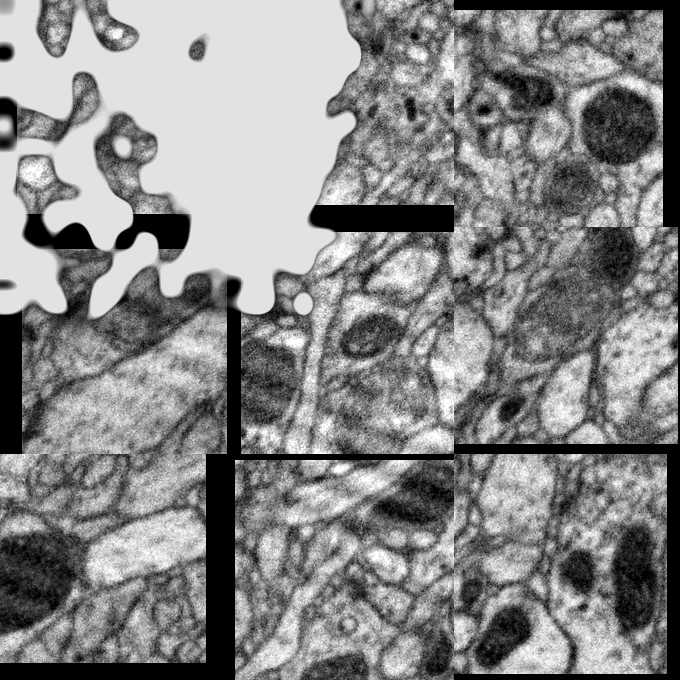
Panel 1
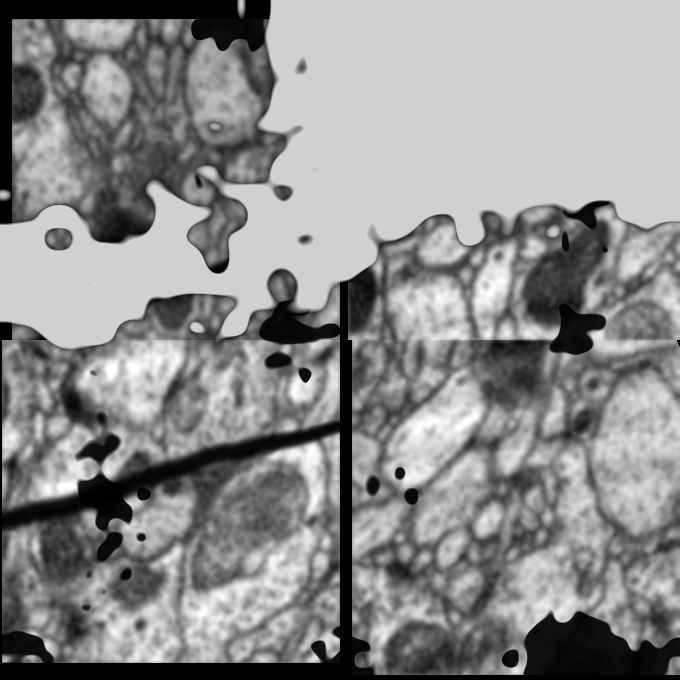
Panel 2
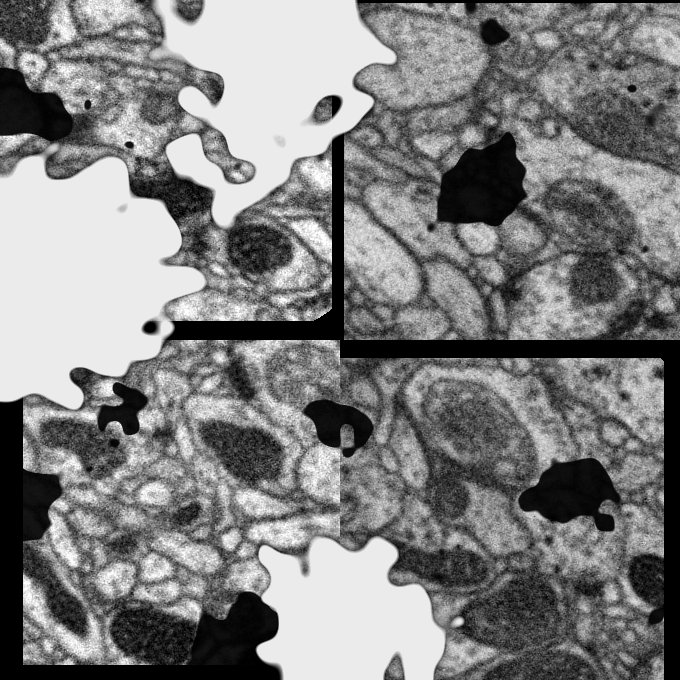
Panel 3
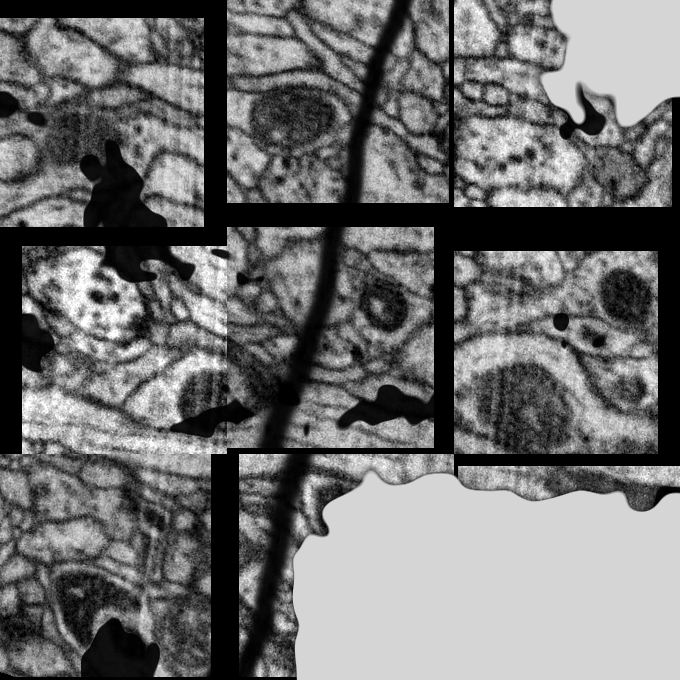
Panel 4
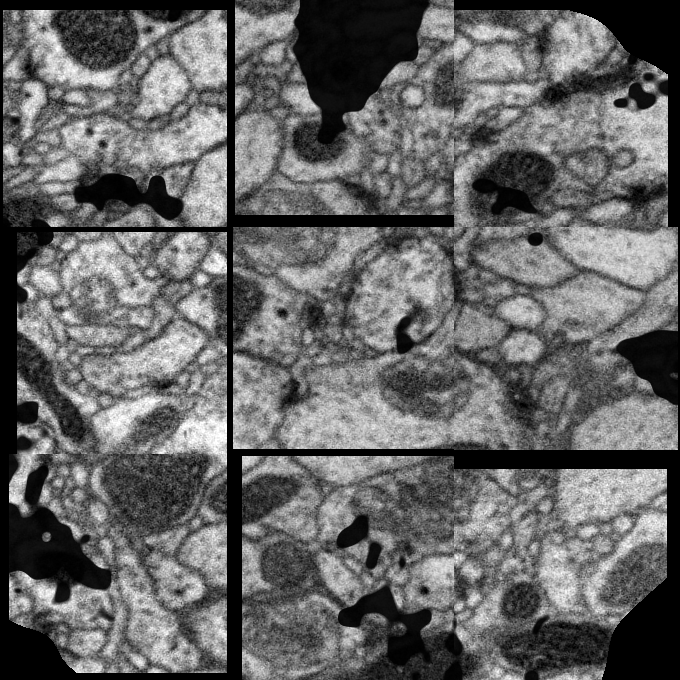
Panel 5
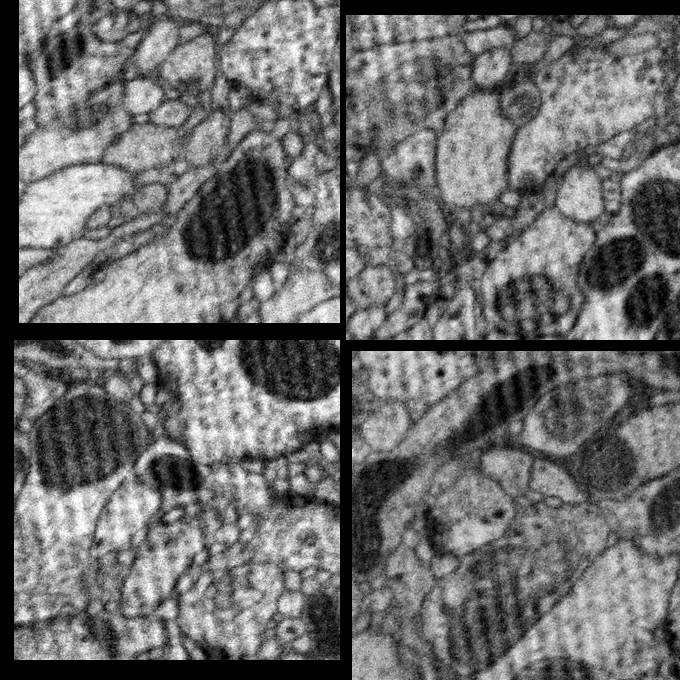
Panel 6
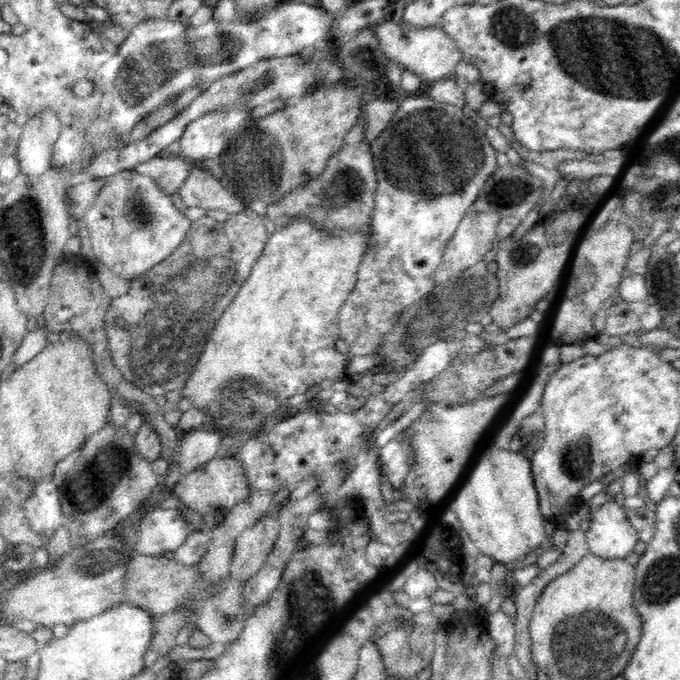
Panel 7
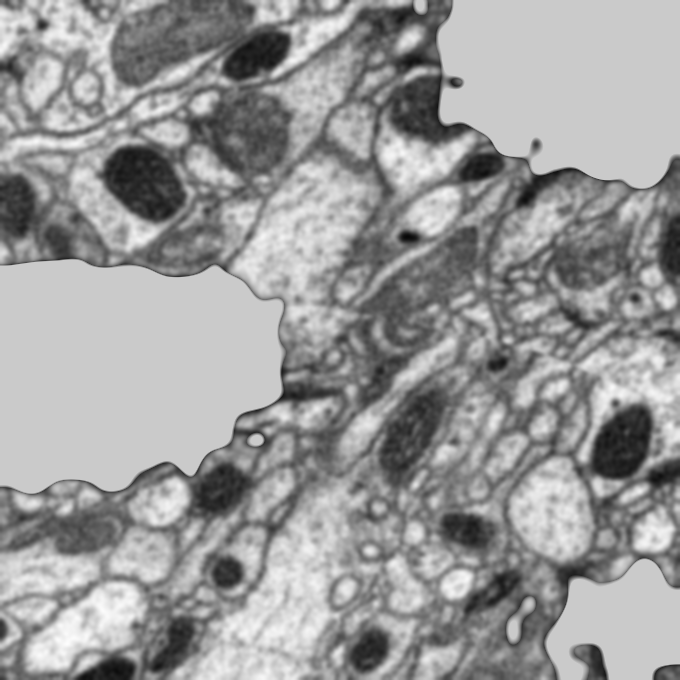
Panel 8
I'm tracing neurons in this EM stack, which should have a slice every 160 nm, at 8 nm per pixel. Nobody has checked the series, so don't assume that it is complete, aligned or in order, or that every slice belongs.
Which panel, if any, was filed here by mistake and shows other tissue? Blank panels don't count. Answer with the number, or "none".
4

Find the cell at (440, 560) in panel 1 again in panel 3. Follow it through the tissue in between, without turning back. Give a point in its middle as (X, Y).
(328, 529)

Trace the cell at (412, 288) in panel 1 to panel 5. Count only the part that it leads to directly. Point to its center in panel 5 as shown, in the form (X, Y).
(157, 362)

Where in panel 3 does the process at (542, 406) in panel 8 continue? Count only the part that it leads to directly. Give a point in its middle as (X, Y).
(71, 88)

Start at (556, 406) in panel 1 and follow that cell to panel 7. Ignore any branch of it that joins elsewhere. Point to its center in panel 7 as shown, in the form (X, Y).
(610, 536)

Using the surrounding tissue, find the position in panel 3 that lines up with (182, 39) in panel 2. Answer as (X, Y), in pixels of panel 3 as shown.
(318, 495)

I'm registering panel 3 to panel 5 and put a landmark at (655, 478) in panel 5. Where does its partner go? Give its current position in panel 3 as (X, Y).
(409, 33)

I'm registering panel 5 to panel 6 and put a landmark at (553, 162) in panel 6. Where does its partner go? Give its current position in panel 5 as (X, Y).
(170, 118)

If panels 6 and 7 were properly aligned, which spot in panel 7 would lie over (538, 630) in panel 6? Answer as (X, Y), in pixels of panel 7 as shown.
(210, 342)

